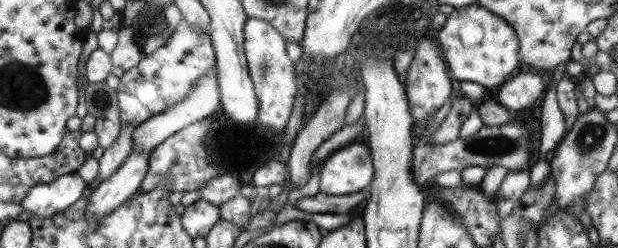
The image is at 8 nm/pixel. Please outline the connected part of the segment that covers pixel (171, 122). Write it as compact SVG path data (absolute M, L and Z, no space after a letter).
M216 67L210 68L205 74L202 74L193 84L188 95L180 103L175 103L174 107L169 110L162 111L158 115L152 116L147 122L142 123L134 132L132 132L132 142L134 142L133 150L138 152L152 152L160 143L163 143L168 137L172 137L174 133L180 132L184 127L190 127L196 121L200 122L206 117L212 115L214 111L219 113L221 108L221 93L217 78Z

